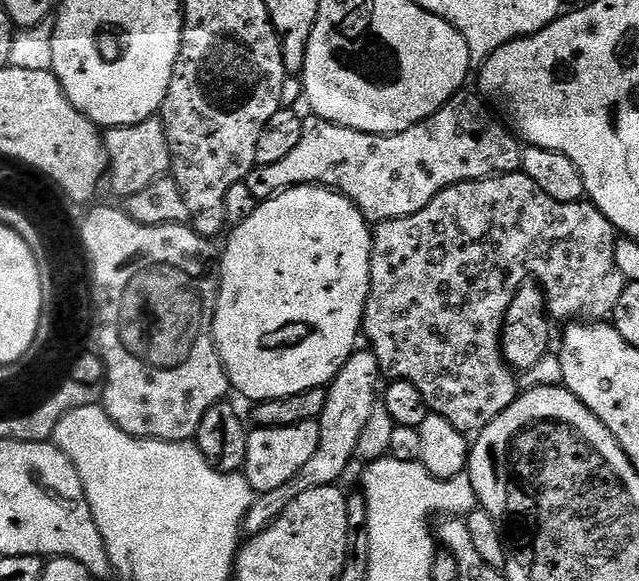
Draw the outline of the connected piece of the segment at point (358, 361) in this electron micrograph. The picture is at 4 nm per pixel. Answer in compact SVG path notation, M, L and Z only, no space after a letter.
M368 349L354 351L351 358L345 362L340 373L333 378L325 393L325 408L318 420L320 425L319 447L311 461L307 461L299 472L287 481L287 485L279 485L279 489L262 491L254 498L251 509L247 509L247 517L243 524L246 536L257 535L267 529L291 505L300 494L308 489L328 487L336 484L337 480L347 469L350 461L356 456L359 434L371 417L373 408L379 403L379 387L377 391L377 358Z

